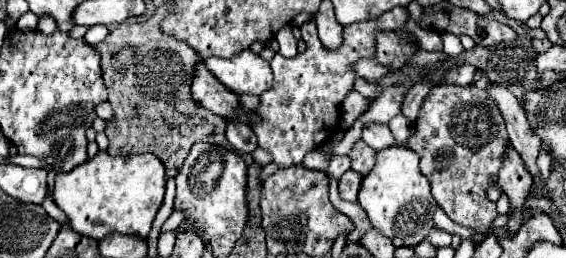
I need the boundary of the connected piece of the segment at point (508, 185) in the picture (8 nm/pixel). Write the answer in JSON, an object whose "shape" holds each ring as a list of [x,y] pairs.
{"shape":[[[507,144],[507,154],[503,156],[503,166],[499,168],[499,180],[497,182],[511,200],[513,216],[511,216],[507,228],[511,230],[511,236],[513,236],[521,226],[523,202],[529,196],[529,188],[531,188],[533,178],[527,170],[523,158],[519,156],[519,152],[511,144]]]}

